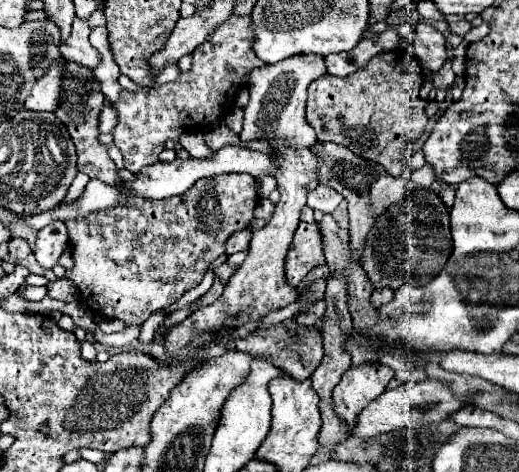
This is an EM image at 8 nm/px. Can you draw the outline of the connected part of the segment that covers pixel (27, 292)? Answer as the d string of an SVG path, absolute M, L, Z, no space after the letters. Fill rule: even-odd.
M22 283L20 289L22 289L22 297L26 301L40 301L40 299L46 297L46 287L34 287L34 285Z

